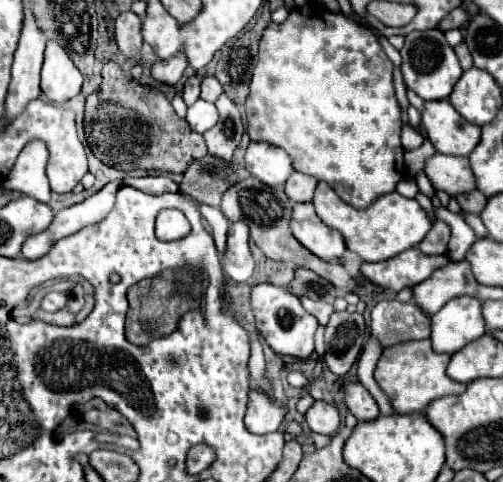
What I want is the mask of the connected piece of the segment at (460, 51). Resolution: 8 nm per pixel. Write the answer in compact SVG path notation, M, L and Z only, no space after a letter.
M465 43L457 45L457 47L455 47L455 53L457 53L457 57L459 57L459 63L461 63L463 71L467 71L467 69L473 67L473 59L471 59L471 53L469 53L469 49L467 49Z

